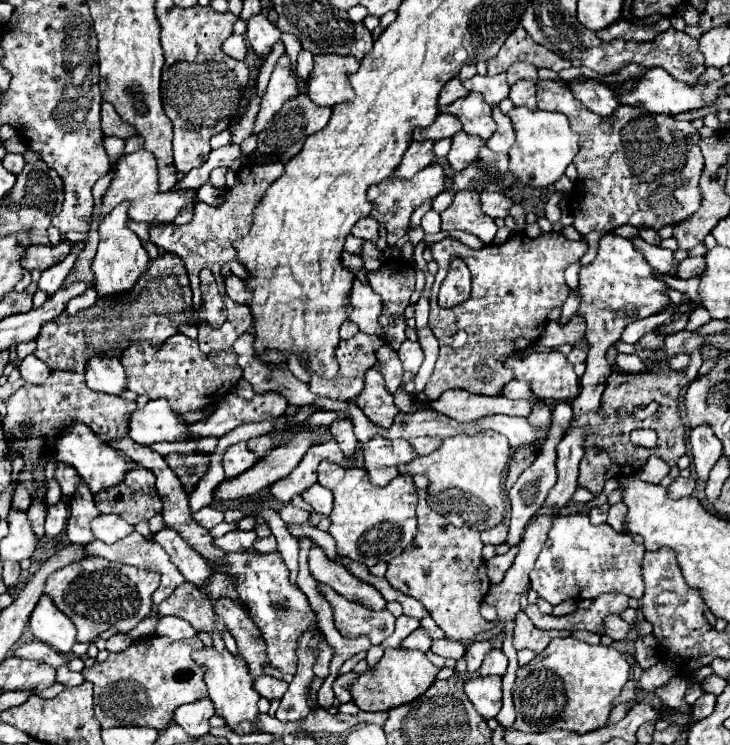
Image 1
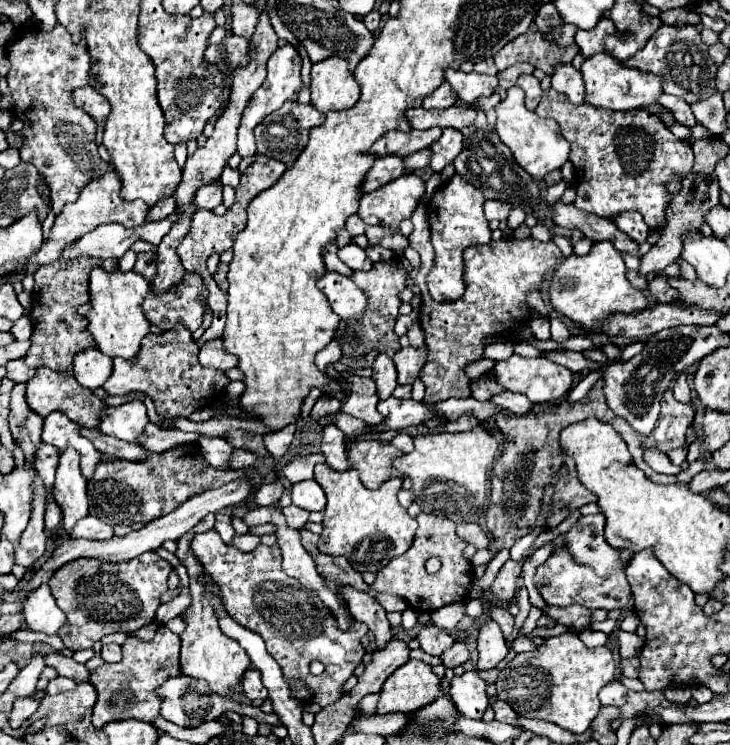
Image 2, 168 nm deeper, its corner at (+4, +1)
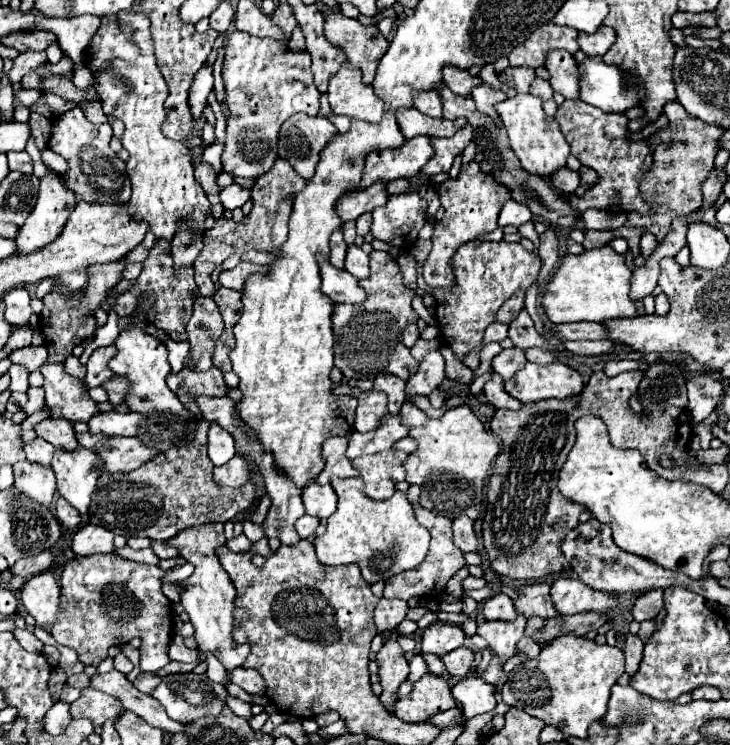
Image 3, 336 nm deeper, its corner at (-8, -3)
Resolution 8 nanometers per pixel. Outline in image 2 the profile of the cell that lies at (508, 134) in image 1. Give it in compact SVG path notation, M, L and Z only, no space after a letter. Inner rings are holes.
M492 94L492 96L488 96L488 98L478 98L478 102L476 102L476 107L480 108L480 110L486 114L486 118L488 118L490 124L496 124L494 106L496 106L498 102L500 102L500 96L498 96L498 94Z

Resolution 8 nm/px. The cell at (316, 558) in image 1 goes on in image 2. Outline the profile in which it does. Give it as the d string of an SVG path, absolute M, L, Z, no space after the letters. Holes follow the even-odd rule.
M338 584L338 592L346 600L352 618L358 622L364 622L370 628L376 648L384 648L384 642L392 638L392 630L390 630L386 610L382 608L382 604L376 598L368 596L366 592L360 592L346 584Z

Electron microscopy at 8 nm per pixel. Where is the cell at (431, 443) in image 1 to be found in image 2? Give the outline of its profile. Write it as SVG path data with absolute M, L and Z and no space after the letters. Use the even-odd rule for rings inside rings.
M396 434L394 440L392 440L392 444L394 444L398 450L402 450L404 454L408 454L408 452L414 450L414 440L412 440L412 436L408 436L408 434Z

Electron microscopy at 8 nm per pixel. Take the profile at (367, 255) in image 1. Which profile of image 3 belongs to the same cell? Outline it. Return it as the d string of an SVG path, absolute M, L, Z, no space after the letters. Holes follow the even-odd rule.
M348 246L346 252L346 266L344 266L352 276L356 276L358 280L368 278L370 274L370 266L368 266L368 254L364 254L358 246Z

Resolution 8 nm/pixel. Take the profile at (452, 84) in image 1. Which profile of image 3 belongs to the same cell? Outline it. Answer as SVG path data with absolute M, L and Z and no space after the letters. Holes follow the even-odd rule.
M414 90L414 108L418 108L426 116L440 118L442 116L442 100L436 90Z

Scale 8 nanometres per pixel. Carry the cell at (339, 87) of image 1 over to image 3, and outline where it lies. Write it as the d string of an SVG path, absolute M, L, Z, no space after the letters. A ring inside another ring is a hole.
M350 62L338 70L328 82L328 100L334 114L364 122L380 122L384 114L384 102L376 98L372 86L362 84L362 74Z

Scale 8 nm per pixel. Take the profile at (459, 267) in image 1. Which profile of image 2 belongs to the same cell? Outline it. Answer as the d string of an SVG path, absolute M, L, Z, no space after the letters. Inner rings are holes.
M454 174L448 182L444 182L428 202L428 222L432 232L432 246L436 250L434 268L428 274L428 290L436 302L454 302L464 296L463 252L466 246L488 244L492 240L492 232L488 228L488 220L482 212L484 196L474 186L468 186L458 174Z

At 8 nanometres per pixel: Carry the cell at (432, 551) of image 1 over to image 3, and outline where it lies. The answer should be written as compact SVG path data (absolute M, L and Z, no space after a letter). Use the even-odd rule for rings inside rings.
M414 502L414 514L416 520L430 532L432 540L430 540L430 550L426 560L406 572L400 572L392 578L386 580L386 588L384 588L384 598L400 598L400 600L410 600L410 598L420 598L420 596L434 596L434 594L442 594L446 590L448 580L460 570L464 568L464 556L462 552L454 546L452 542L452 520L444 518L444 516L436 516L434 512L422 508L418 502Z

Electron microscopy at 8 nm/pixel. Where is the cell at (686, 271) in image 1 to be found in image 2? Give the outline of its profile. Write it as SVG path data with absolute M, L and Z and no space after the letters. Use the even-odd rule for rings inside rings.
M664 274L656 276L656 278L648 284L648 290L650 290L650 292L658 298L658 302L662 302L662 304L674 302L674 300L678 298L678 290L668 284L668 276L664 276Z

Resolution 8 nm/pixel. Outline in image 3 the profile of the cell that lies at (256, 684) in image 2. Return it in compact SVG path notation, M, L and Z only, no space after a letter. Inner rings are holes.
M236 668L230 674L232 684L238 684L242 690L246 690L248 694L264 694L264 682L260 678L260 674L256 674L256 670L246 670L246 668Z

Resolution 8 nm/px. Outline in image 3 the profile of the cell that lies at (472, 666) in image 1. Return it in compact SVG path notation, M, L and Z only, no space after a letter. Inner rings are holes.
M460 646L444 656L440 656L440 660L446 666L446 672L454 678L464 678L470 674L472 670L472 662L474 662L474 652L466 646Z

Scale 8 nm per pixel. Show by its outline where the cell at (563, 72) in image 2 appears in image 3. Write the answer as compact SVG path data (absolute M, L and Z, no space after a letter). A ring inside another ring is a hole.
M550 50L546 54L544 68L550 74L548 82L554 92L562 94L564 98L578 98L580 74L572 54L568 54L566 50Z

